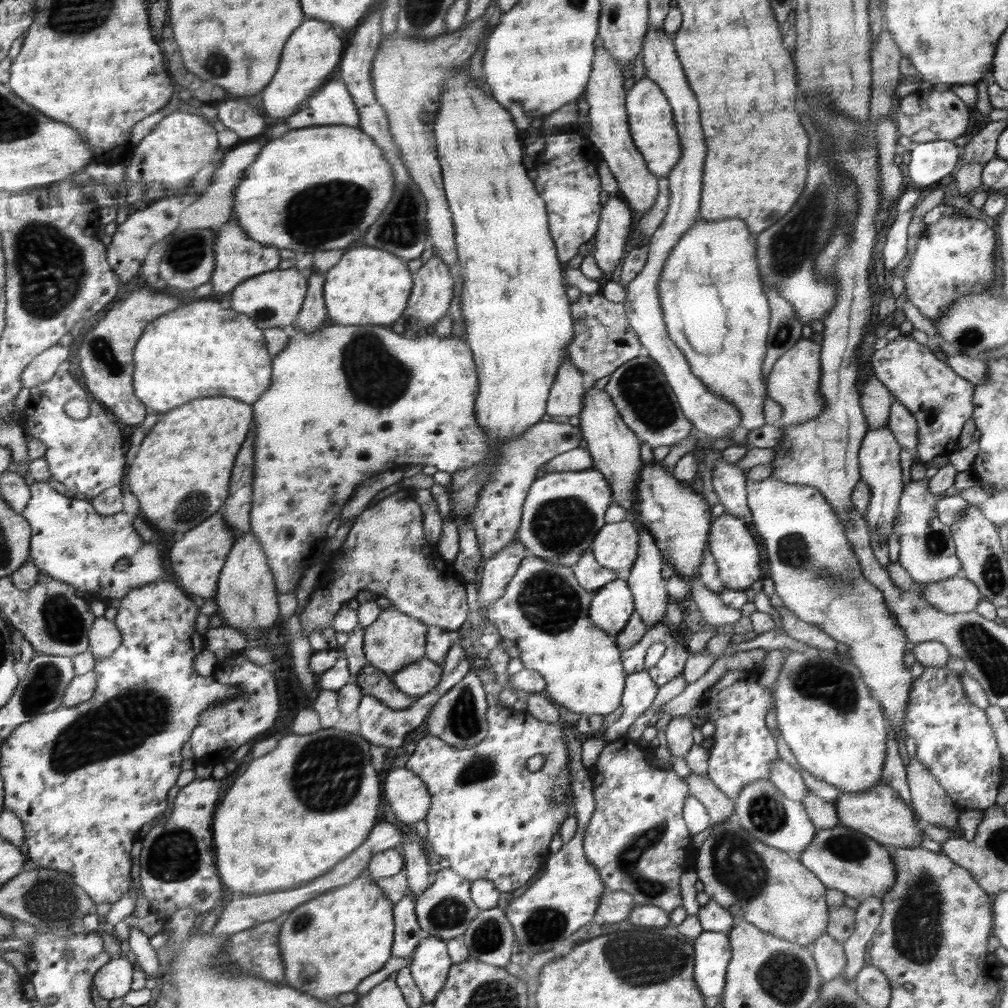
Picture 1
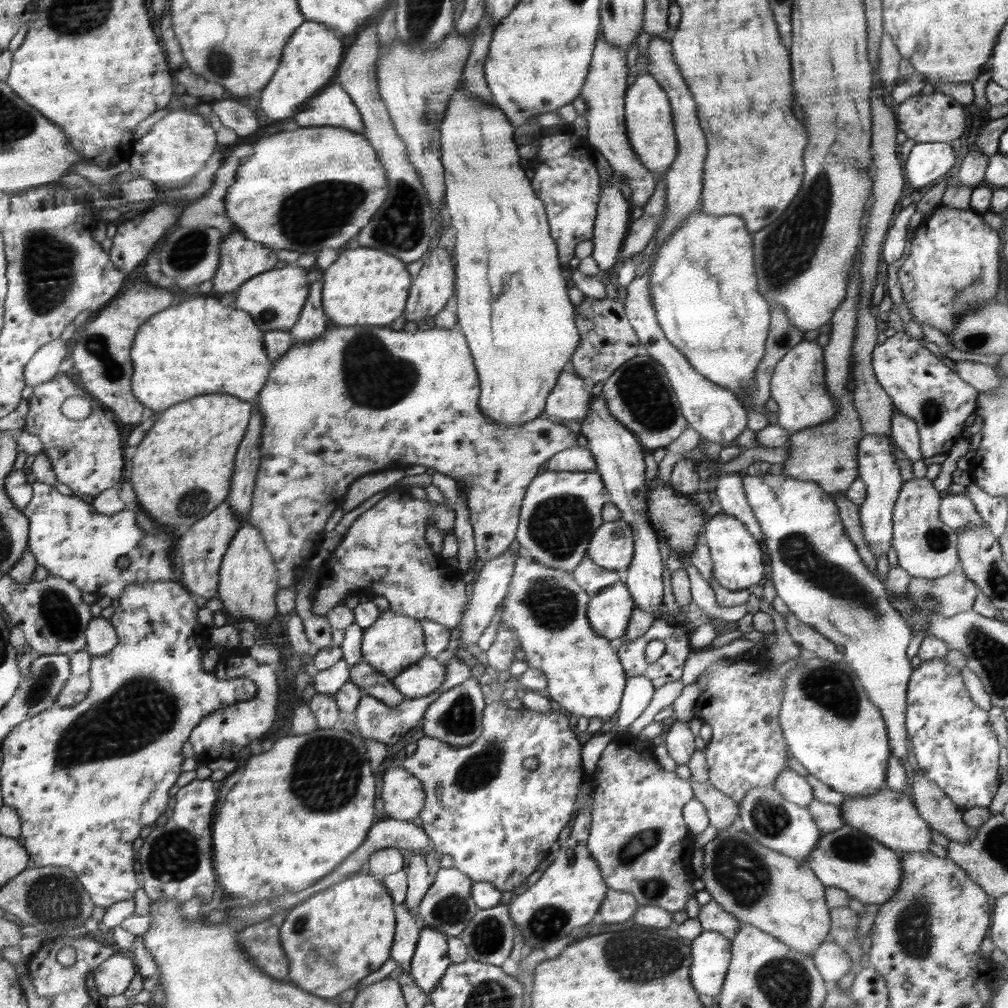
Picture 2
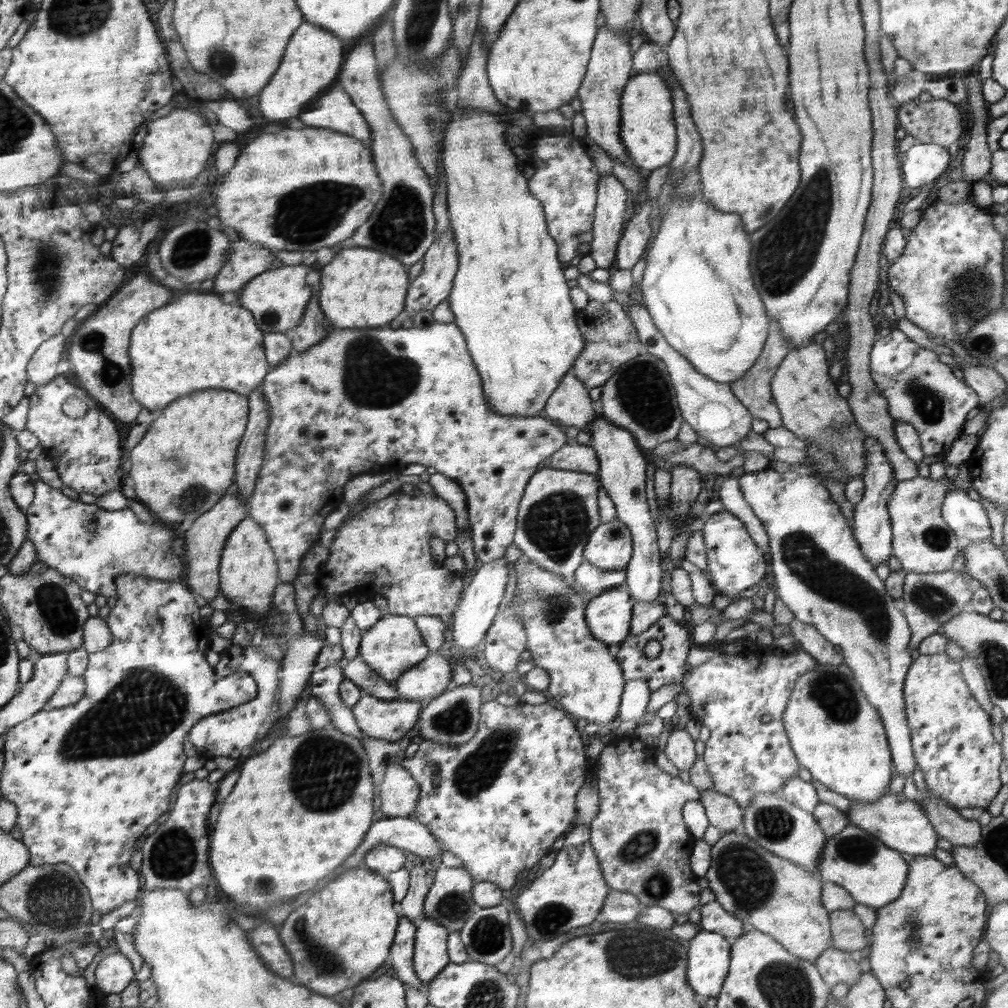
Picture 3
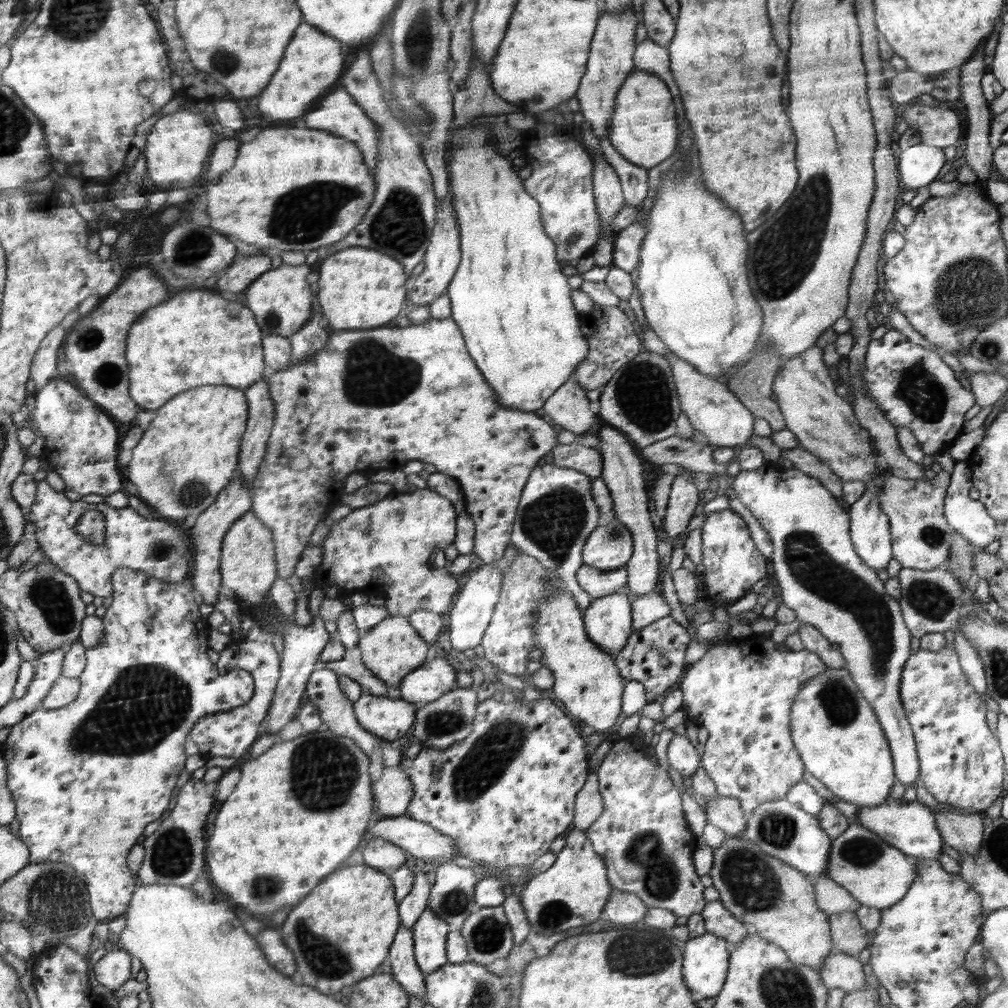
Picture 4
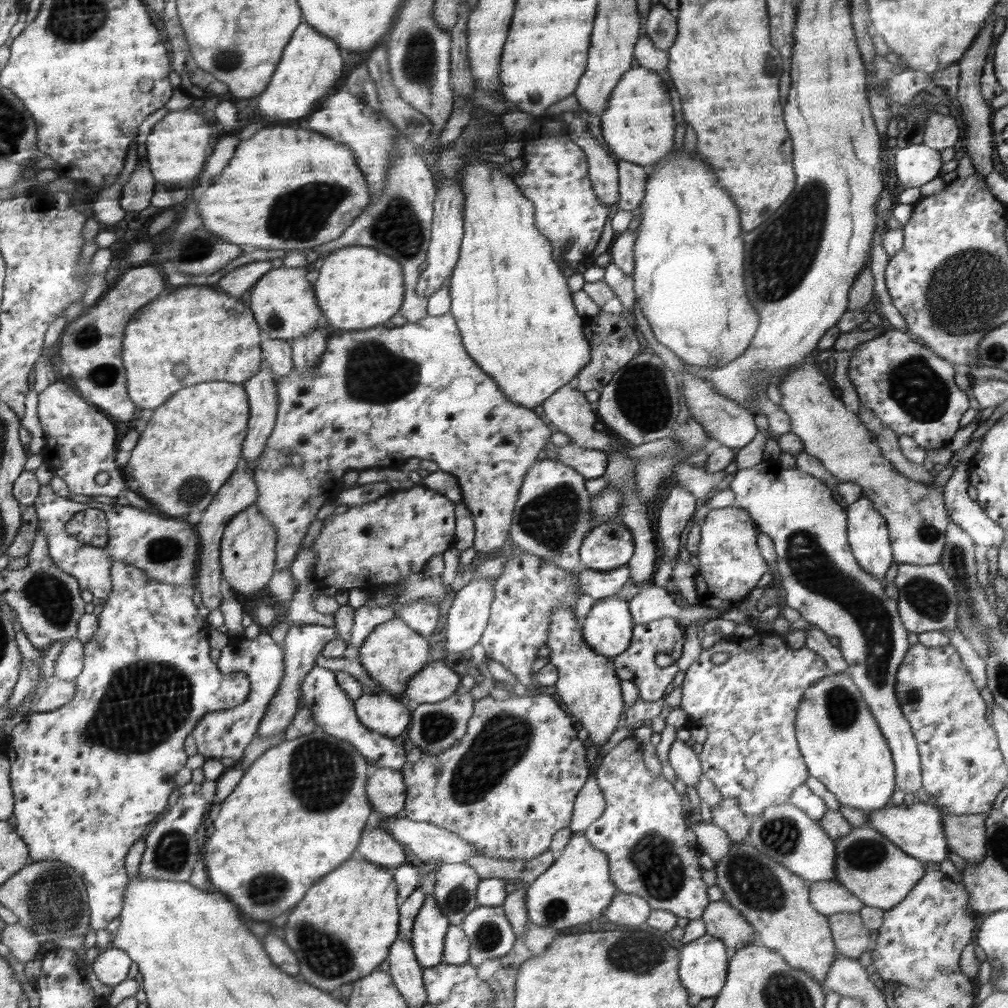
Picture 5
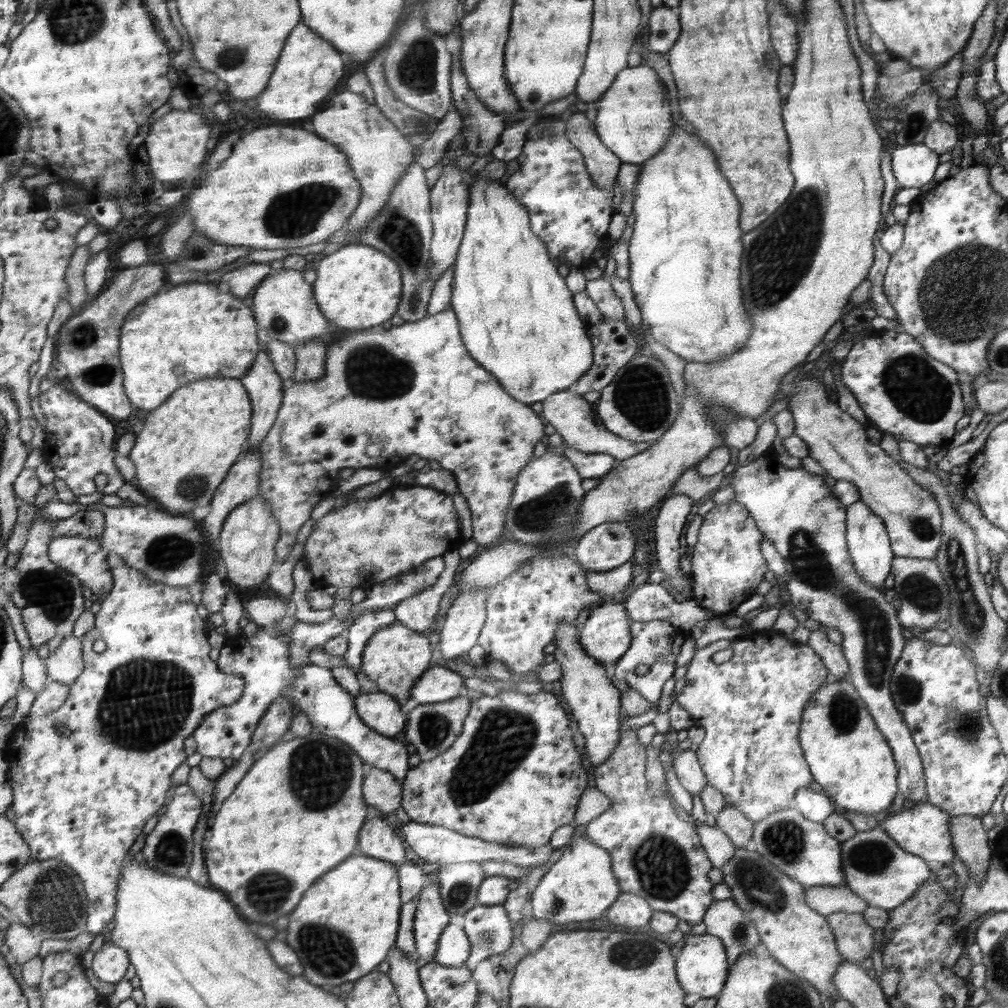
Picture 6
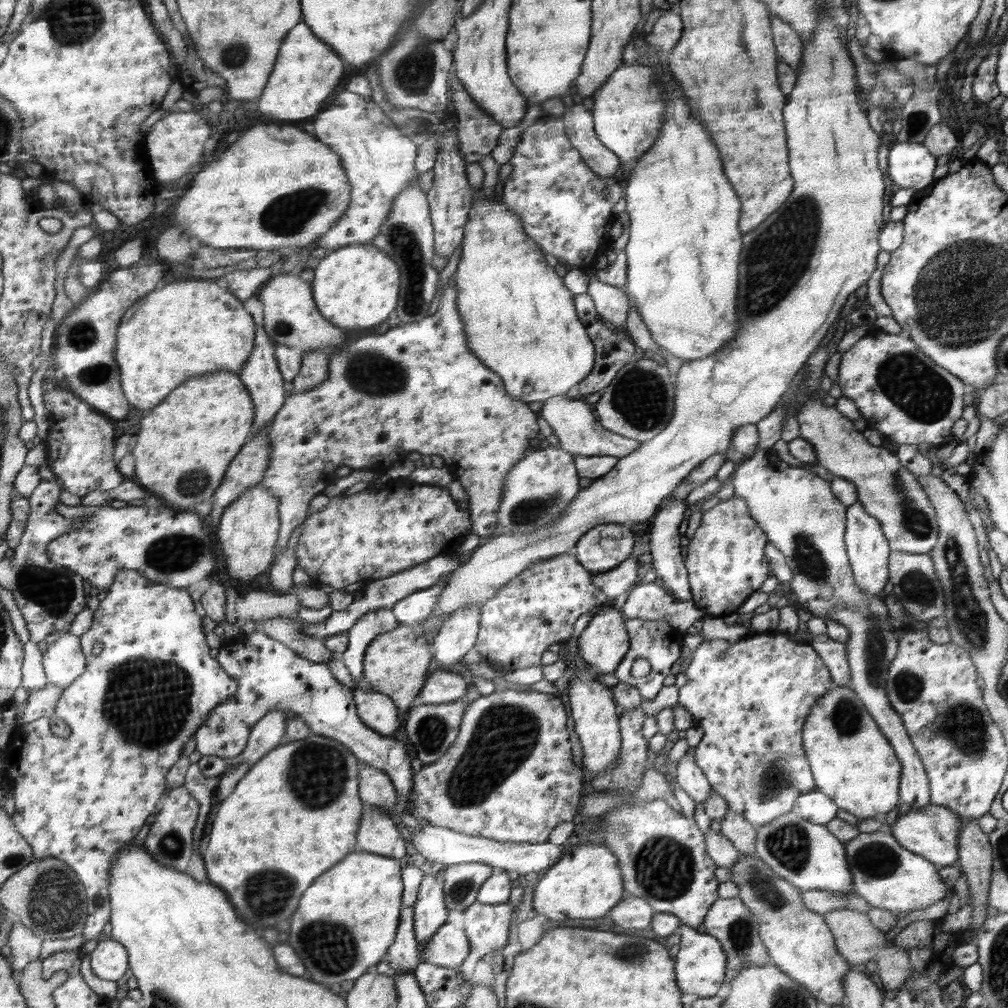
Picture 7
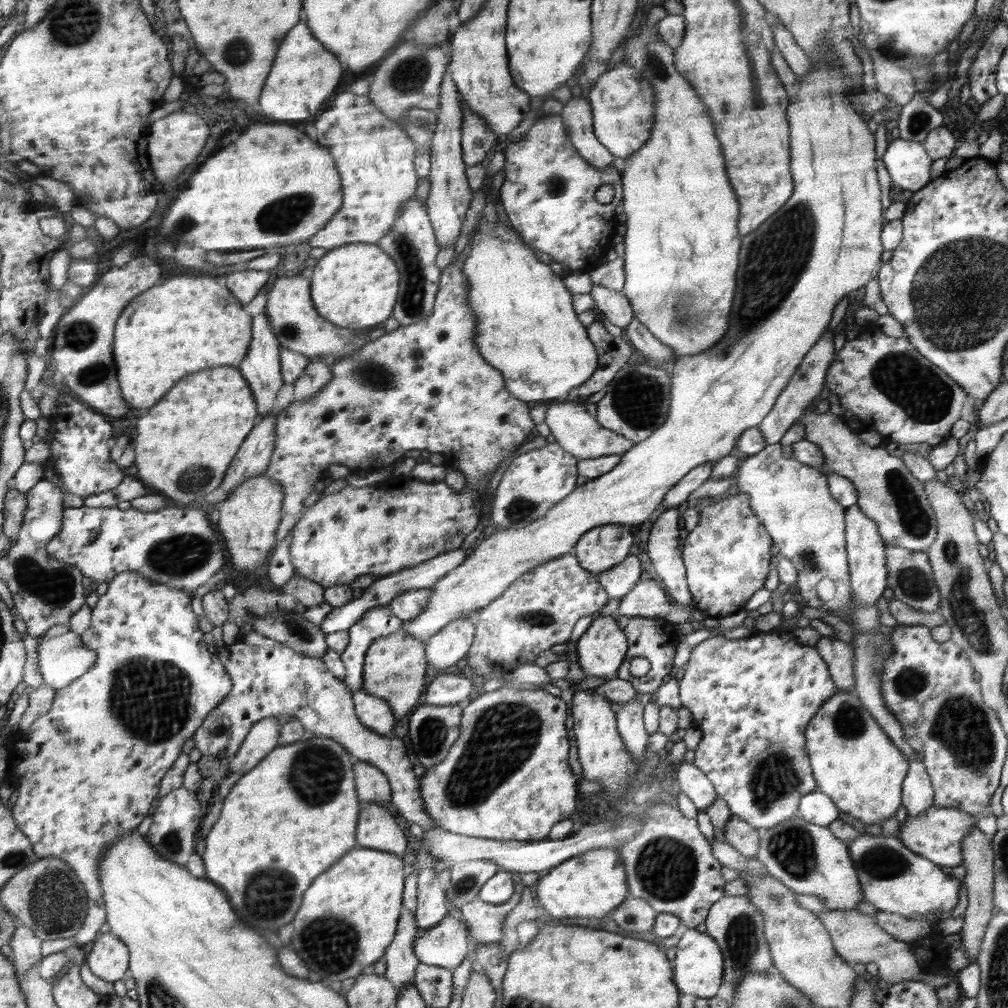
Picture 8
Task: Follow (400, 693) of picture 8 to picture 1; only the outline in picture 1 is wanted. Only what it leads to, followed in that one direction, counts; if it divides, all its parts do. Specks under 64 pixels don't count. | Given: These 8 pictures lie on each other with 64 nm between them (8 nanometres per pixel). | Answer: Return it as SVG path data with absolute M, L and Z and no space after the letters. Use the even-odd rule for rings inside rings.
M391 607L384 609L377 620L365 628L363 650L366 660L370 665L392 677L425 656L426 634L428 626L417 618Z

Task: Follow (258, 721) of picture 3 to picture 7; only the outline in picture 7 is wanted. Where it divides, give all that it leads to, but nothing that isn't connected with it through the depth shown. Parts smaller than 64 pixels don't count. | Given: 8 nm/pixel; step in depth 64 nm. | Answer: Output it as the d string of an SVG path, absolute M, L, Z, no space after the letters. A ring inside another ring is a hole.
M259 628L252 634L223 646L219 660L230 674L240 680L240 690L230 701L214 710L195 734L196 750L204 756L240 756L254 725L272 710L284 710L289 715L302 718L312 734L322 734L342 742L356 758L366 762L366 766L384 771L397 788L397 803L404 806L404 812L408 813L415 772L406 754L405 741L398 741L394 736L381 735L366 726L357 714L356 690L338 681L326 663L314 662L299 655L297 651L270 638Z

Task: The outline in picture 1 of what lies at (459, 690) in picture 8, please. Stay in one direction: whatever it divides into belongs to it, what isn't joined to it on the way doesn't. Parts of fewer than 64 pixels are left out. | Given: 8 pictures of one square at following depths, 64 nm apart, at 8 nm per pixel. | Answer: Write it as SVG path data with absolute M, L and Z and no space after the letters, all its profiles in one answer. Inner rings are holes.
M421 658L413 665L406 666L394 674L392 679L398 690L408 696L421 697L436 689L444 673L443 665L438 665L433 659Z

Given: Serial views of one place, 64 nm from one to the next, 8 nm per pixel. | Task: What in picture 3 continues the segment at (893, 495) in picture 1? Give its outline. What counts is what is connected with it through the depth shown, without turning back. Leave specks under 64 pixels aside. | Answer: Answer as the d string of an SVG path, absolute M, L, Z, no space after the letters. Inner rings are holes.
M867 437L865 450L866 469L861 477L865 481L865 495L853 510L853 536L860 544L861 554L877 568L893 557L892 516L889 514L888 503L898 480L882 442L874 437Z

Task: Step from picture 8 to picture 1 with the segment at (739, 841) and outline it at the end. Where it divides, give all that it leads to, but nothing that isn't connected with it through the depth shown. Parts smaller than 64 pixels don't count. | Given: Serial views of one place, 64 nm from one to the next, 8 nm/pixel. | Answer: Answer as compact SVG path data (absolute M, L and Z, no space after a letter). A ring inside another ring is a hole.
M691 774L684 779L688 783L690 795L697 798L705 807L709 816L709 824L720 824L734 815L736 802L725 791L721 791L712 780Z

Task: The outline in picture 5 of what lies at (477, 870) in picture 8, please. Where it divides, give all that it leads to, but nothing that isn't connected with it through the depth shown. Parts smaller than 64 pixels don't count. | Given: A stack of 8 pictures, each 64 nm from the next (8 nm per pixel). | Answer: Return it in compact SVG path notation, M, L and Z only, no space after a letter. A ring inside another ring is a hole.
M467 863L439 864L434 897L450 924L462 924L466 915L478 908L477 886L481 878Z

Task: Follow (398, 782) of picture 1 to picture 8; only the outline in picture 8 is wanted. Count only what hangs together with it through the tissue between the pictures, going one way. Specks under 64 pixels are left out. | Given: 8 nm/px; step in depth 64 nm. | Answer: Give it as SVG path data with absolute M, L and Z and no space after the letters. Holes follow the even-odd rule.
M366 761L354 763L354 774L358 774L357 790L360 802L388 804L393 800L389 778L378 767Z

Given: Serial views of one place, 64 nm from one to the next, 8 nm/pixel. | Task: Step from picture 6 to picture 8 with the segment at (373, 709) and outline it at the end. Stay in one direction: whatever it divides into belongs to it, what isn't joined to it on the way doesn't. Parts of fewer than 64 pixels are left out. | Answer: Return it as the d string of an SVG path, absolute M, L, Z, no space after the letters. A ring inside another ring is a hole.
M361 689L353 692L353 706L365 727L381 735L386 735L386 732L392 730L394 714L384 698L378 698Z

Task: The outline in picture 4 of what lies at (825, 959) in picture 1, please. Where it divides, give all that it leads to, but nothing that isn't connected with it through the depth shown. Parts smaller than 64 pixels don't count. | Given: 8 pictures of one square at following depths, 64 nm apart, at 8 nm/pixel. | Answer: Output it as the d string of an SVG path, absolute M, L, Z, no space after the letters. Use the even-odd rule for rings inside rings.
M831 953L824 964L820 978L830 990L843 989L848 995L867 988L869 979L857 956Z

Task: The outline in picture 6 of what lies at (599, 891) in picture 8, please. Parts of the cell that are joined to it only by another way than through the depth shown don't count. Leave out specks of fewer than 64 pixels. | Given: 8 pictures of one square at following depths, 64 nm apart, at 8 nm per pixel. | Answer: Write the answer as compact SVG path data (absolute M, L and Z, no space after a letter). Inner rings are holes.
M576 834L545 868L529 896L528 911L532 918L548 920L558 928L566 922L590 920L604 914L621 893L609 851Z

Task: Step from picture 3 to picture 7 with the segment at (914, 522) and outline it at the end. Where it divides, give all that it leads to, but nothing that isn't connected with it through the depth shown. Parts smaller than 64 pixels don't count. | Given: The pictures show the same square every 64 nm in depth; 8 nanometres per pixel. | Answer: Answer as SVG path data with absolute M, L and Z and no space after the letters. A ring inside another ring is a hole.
M811 398L797 407L800 437L807 440L816 451L816 465L828 477L842 477L853 482L857 488L857 503L865 512L880 522L889 546L897 552L930 554L935 548L940 528L936 510L932 510L928 492L894 452L868 444L858 434L851 420L846 420L838 409L826 406L824 400Z

